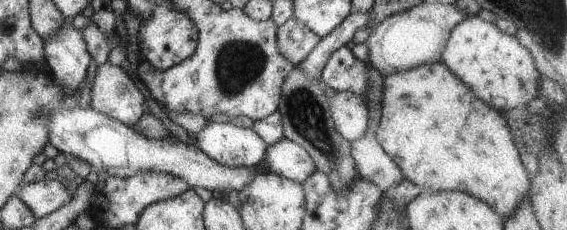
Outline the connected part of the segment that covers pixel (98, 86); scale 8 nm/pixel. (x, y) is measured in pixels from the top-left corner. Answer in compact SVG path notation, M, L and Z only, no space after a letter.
M110 62L98 65L91 90L89 107L95 112L100 112L130 127L143 116L143 104L147 100L143 97L139 88L135 86L135 82L129 78L120 66L112 65Z

